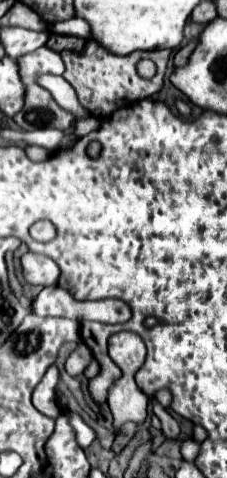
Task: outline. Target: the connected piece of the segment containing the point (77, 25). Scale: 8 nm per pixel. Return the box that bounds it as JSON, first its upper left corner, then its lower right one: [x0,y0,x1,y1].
[50,17,90,39]

